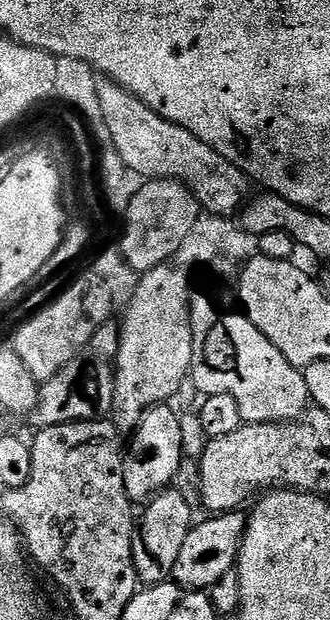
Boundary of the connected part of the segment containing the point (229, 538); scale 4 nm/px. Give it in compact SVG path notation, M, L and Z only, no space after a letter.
M236 510L211 514L206 518L208 520L203 520L200 524L198 521L191 527L181 546L181 554L177 554L177 562L173 562L171 580L182 588L210 590L217 578L233 571L239 559L239 547L247 528L247 516Z

